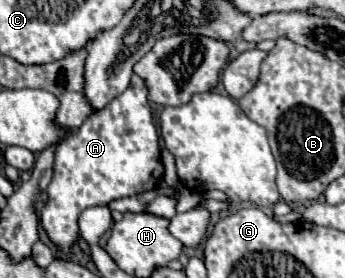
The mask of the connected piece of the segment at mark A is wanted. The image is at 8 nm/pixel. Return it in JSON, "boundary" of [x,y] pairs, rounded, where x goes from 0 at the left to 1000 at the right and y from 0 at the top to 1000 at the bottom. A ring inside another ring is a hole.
{"boundary":[[[380,273],[374,317],[328,353],[299,396],[270,403],[229,468],[165,518],[154,640],[136,669],[142,719],[130,727],[113,791],[159,899],[206,921],[229,856],[223,791],[246,748],[299,741],[322,719],[386,705],[461,669],[472,633],[467,540],[455,460],[438,424],[426,317],[403,273]]]}

